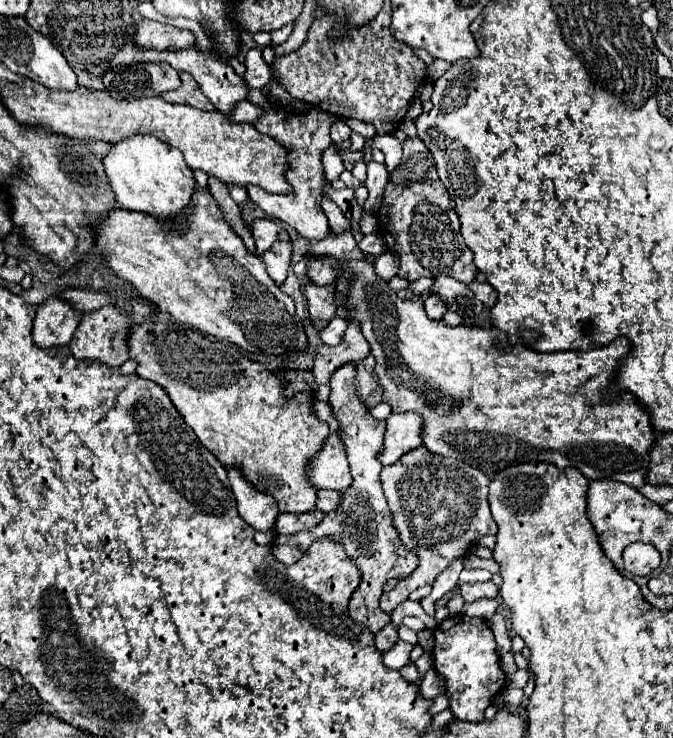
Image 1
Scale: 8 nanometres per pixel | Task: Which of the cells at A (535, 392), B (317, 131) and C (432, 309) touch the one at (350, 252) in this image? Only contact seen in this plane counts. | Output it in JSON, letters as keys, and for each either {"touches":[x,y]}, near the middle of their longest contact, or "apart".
{"A":{"touches":[341,260]},"B":{"touches":[321,239]},"C":"apart"}

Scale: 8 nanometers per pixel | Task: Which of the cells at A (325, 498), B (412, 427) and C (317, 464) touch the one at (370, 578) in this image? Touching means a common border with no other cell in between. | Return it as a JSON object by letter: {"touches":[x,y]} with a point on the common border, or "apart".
{"A":{"touches":[337,504]},"B":{"touches":[381,445]},"C":{"touches":[346,460]}}

